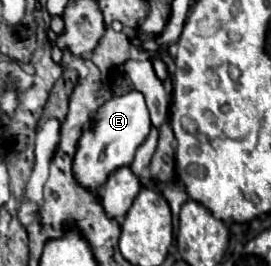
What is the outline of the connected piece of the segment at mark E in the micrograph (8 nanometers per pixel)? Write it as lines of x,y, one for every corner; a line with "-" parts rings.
126,93
126,95
114,95
108,99
92,117
92,125
84,129
78,151
74,157
74,175
76,179
92,189
98,191
100,185
106,181
106,177
116,171
122,165
130,165
134,159
134,153
138,145
144,143
144,139
150,133
150,117
148,107
144,103
144,95
140,93

